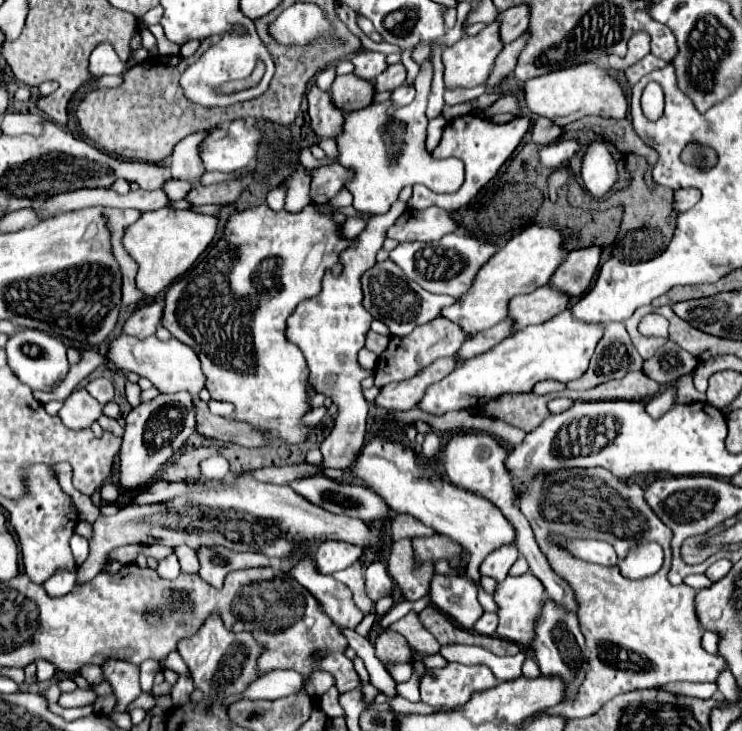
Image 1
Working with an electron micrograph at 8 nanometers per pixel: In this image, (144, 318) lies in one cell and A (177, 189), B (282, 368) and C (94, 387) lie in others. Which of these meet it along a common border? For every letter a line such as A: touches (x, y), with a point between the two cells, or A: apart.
A: apart
B: touches (162, 314)
C: apart

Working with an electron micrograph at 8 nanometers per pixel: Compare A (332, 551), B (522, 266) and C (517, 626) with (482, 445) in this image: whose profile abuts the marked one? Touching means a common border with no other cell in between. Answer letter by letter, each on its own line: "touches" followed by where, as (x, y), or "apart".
A: apart
B: apart
C: touches (539, 582)

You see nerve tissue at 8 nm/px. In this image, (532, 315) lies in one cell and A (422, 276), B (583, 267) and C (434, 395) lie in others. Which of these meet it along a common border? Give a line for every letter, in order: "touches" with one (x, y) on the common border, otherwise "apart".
A: apart
B: touches (560, 289)
C: touches (542, 322)

